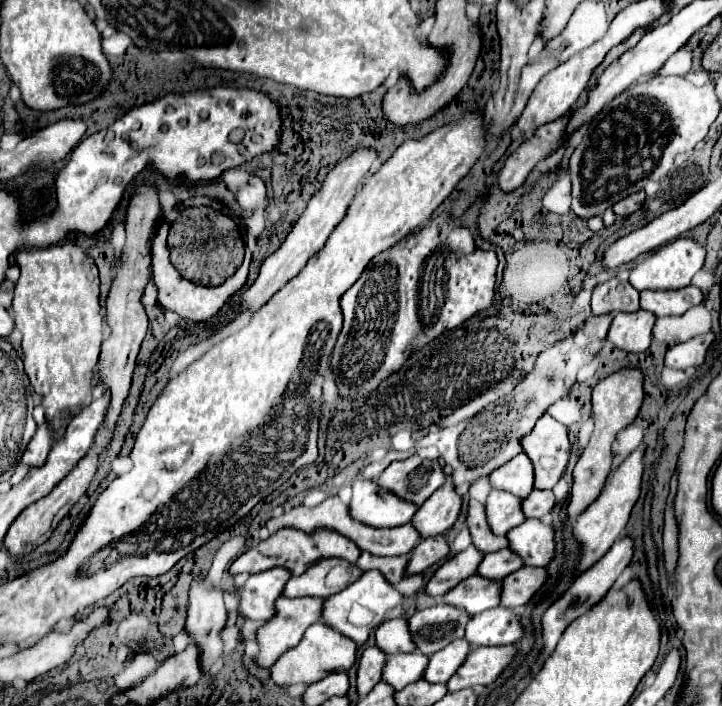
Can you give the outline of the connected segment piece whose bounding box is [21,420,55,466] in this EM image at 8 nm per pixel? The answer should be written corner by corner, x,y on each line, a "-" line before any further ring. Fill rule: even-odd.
43,420
43,424
39,424
35,436
31,438
29,446
25,448
21,460
25,464
29,464
29,466
41,466
41,464
45,464
47,454
49,454
53,442
55,442
55,434
53,434
51,426
47,424
47,420

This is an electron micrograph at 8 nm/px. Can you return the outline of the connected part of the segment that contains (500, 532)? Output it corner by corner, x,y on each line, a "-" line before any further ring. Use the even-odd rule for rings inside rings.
491,490
485,508
489,526
497,536
505,536
511,528
527,520
521,508
521,498
503,490

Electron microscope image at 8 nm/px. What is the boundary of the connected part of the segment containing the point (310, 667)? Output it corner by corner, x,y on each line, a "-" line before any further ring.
317,622
313,626
307,628
303,640
299,642
299,646
287,650
281,660
277,660
273,666
271,666
271,680
279,686
287,686
287,684
299,684
299,682
305,682
305,684
313,684
321,678
325,678
327,674
331,672
347,672
353,664
355,664
355,656
357,656
357,650
359,646
343,636
341,632
329,628
327,624
323,622

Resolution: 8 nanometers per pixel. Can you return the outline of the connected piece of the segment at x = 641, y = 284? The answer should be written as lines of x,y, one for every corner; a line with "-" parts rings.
677,238
661,246
659,250
655,250
647,258
639,260
629,274
629,282
639,292
641,290
679,290
689,286
691,278
701,270
703,260
705,260
705,248
701,244
697,244
691,238

